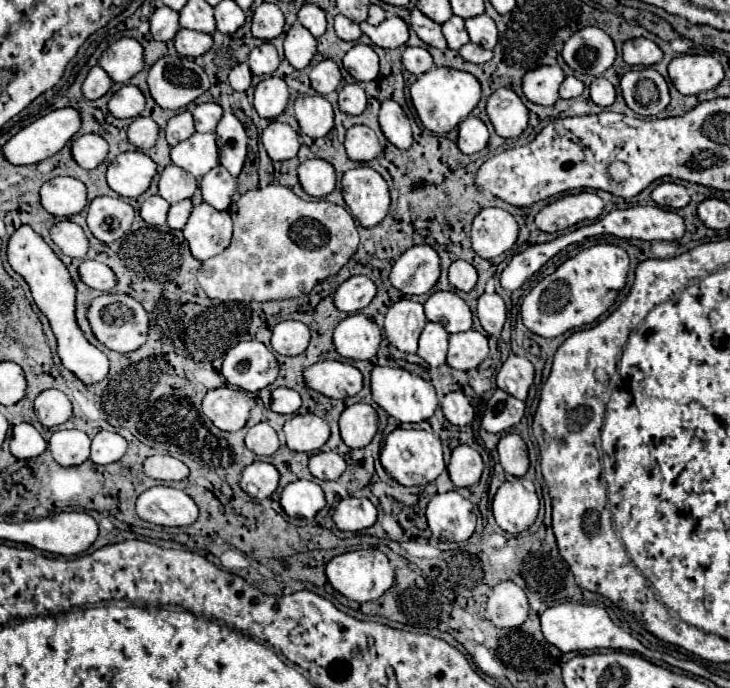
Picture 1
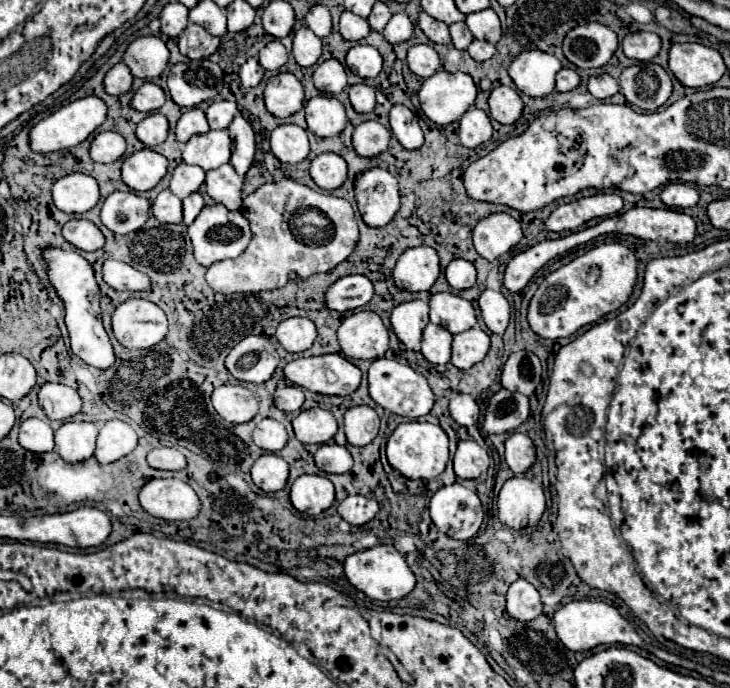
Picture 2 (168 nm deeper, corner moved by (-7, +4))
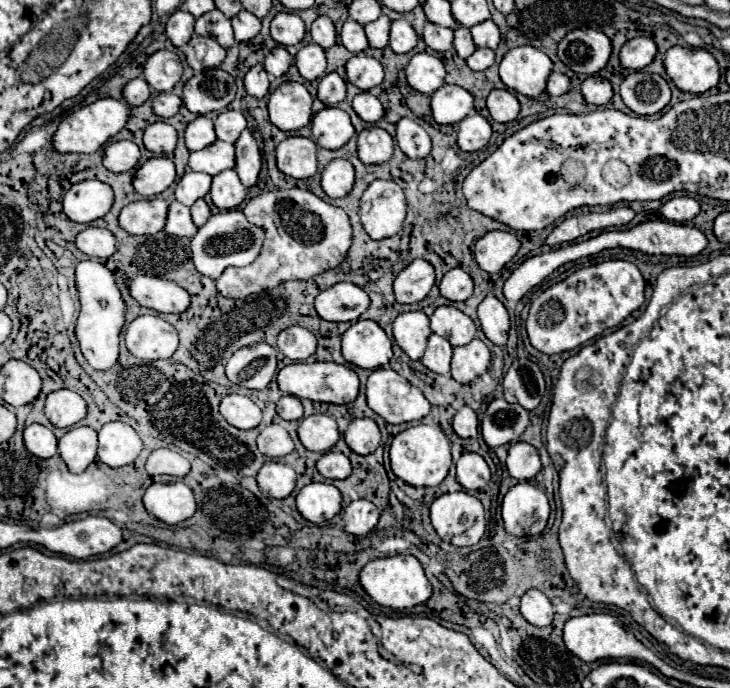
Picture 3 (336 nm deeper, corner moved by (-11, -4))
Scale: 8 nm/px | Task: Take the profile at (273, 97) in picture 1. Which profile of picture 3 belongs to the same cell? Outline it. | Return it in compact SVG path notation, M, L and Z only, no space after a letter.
M282 82L268 100L270 122L284 132L306 126L312 118L312 96L304 84Z

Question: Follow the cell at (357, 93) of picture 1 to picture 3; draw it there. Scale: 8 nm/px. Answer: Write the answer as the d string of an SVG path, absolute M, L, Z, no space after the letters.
M360 92L352 100L354 112L364 120L364 122L378 122L384 116L384 108L376 96L370 92Z

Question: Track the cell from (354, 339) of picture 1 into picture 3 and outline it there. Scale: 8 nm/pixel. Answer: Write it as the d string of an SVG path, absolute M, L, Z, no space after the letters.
M358 320L342 334L342 356L358 368L380 368L392 358L392 342L374 320Z

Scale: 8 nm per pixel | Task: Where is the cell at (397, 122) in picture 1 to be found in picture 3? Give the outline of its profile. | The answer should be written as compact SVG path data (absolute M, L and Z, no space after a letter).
M402 118L396 124L396 140L400 150L408 156L408 158L426 158L430 154L430 136L426 134L426 130L416 124L410 118Z

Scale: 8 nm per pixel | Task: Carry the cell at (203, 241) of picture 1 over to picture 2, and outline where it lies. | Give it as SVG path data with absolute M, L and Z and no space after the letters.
M214 204L214 206L204 206L202 208L198 218L188 226L188 236L190 236L192 246L194 246L196 262L208 268L214 262L240 256L246 250L246 246L250 244L252 232L250 232L248 220L244 218L244 214L240 210L232 212L222 204Z

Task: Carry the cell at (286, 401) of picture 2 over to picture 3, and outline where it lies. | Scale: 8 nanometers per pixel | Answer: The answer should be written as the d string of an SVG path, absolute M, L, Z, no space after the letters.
M284 394L278 402L276 402L276 412L284 418L284 420L300 420L304 416L304 406L300 402L300 398Z

